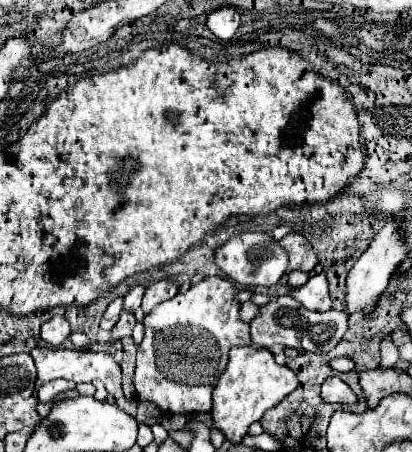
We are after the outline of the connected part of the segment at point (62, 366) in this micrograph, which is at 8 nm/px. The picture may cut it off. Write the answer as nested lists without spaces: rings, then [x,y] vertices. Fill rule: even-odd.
[[[34,348],[32,358],[36,362],[38,368],[38,380],[36,380],[36,388],[44,386],[46,382],[52,382],[56,378],[64,378],[64,380],[72,380],[72,382],[92,382],[92,380],[100,380],[108,394],[112,394],[116,399],[116,405],[126,413],[136,418],[137,403],[125,400],[122,392],[122,370],[118,366],[118,362],[112,358],[112,354],[108,352],[92,352],[92,350],[66,350],[66,348]]]

